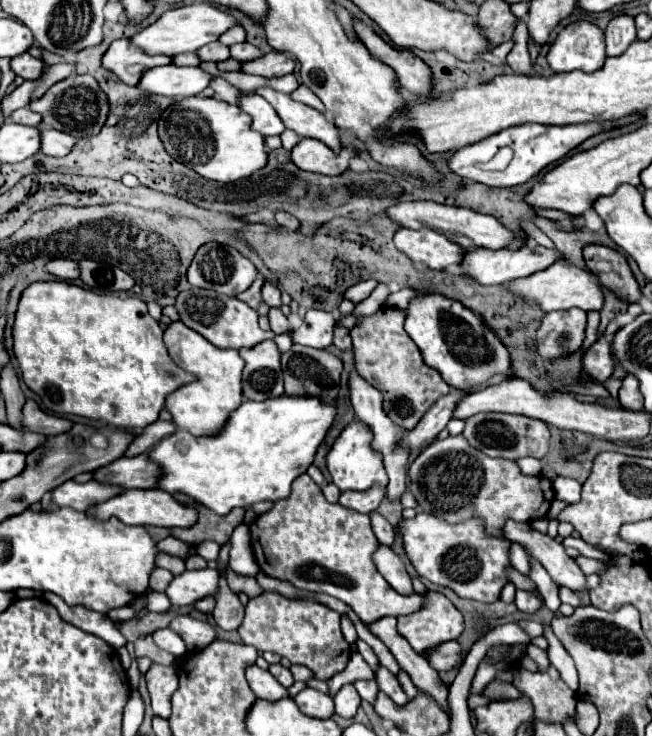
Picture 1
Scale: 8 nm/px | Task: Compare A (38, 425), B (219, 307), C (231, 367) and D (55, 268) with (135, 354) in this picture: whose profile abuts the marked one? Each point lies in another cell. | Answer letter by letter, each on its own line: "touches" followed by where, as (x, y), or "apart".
A: touches (49, 411)
B: apart
C: touches (178, 367)
D: touches (64, 280)

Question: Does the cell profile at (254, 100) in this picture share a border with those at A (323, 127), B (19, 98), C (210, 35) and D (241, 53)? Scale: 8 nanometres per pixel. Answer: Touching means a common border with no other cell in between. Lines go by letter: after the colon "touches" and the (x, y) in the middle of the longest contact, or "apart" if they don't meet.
A: touches (271, 106)
B: apart
C: apart
D: apart

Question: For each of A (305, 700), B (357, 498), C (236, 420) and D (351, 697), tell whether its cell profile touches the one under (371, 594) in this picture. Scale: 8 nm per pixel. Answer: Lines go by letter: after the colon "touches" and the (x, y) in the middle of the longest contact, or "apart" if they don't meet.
A: apart
B: touches (352, 509)
C: touches (290, 487)
D: apart

